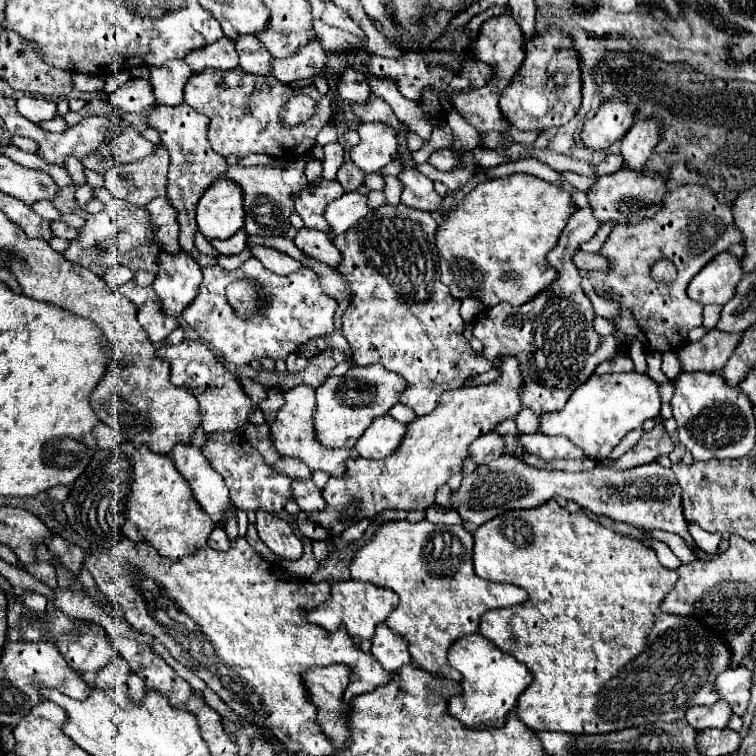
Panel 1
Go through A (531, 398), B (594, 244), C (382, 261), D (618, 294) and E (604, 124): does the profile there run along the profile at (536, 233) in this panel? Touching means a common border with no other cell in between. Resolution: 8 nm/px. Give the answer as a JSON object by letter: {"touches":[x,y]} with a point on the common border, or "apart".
{"A":{"touches":[549,266]},"B":"apart","C":{"touches":[439,268]},"D":"apart","E":"apart"}

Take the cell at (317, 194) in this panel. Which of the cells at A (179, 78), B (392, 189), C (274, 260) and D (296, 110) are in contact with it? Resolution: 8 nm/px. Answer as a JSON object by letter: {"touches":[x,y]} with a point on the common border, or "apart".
{"A":"apart","B":"apart","C":"apart","D":"apart"}

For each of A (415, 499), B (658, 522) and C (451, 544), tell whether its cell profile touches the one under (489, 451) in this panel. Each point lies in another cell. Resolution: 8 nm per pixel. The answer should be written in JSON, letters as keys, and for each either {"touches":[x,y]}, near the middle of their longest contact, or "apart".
{"A":{"touches":[475,439]},"B":{"touches":[491,459]},"C":"apart"}

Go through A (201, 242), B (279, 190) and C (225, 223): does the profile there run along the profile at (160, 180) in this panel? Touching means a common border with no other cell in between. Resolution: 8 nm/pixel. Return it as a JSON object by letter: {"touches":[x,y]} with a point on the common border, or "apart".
{"A":"apart","B":"apart","C":"apart"}

